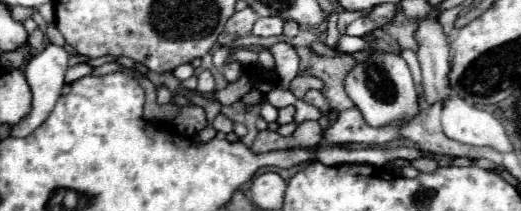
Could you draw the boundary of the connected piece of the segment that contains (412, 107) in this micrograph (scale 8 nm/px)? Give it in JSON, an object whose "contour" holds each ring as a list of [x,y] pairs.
{"contour":[[[371,52],[371,56],[365,62],[357,64],[357,68],[347,74],[345,90],[355,102],[355,106],[361,110],[365,122],[373,128],[381,128],[391,122],[403,126],[419,114],[419,96],[411,80],[409,66],[397,54]]]}

